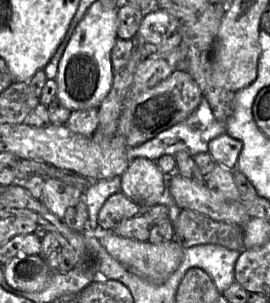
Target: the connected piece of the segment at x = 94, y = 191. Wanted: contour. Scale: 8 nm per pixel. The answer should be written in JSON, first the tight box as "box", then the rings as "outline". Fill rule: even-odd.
{"box":[83,176,121,229],"outline":[[[121,176],[91,182],[83,194],[88,210],[87,229],[98,227],[98,214],[105,201],[113,194],[121,191]]]}

